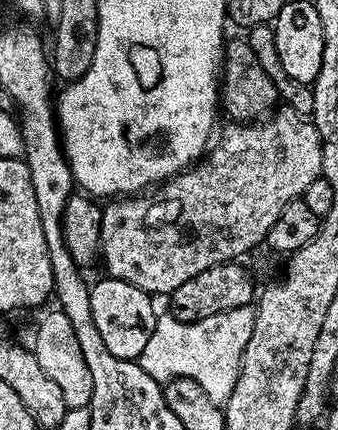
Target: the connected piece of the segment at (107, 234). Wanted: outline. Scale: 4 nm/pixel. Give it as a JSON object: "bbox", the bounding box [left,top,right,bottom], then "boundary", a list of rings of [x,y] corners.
{"bbox":[99,106,321,294],"boundary":[[[281,106],[272,114],[247,124],[238,124],[236,122],[228,125],[230,128],[216,137],[215,143],[208,149],[207,158],[197,161],[191,168],[186,168],[184,172],[173,176],[170,180],[164,181],[156,189],[157,192],[153,196],[153,201],[148,200],[148,195],[134,194],[124,198],[113,198],[102,207],[101,210],[101,235],[99,237],[99,260],[105,263],[105,268],[110,277],[114,280],[126,280],[135,286],[139,286],[139,290],[150,294],[168,294],[179,290],[179,286],[183,286],[183,282],[187,282],[187,278],[195,278],[195,274],[203,274],[203,270],[211,270],[211,266],[219,266],[220,264],[228,264],[241,258],[244,252],[252,250],[256,244],[259,246],[265,244],[265,236],[271,230],[271,226],[275,226],[275,218],[279,218],[279,214],[283,214],[283,206],[287,206],[287,202],[299,200],[304,197],[307,186],[311,186],[311,182],[315,182],[321,176],[321,139],[319,138],[319,130],[313,125],[312,119],[300,116],[295,110],[291,110],[288,106]]]}

